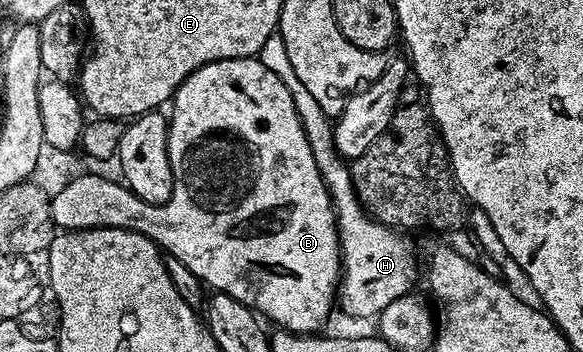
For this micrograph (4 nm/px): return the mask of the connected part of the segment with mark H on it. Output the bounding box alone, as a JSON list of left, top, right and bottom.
[257,34,421,317]

